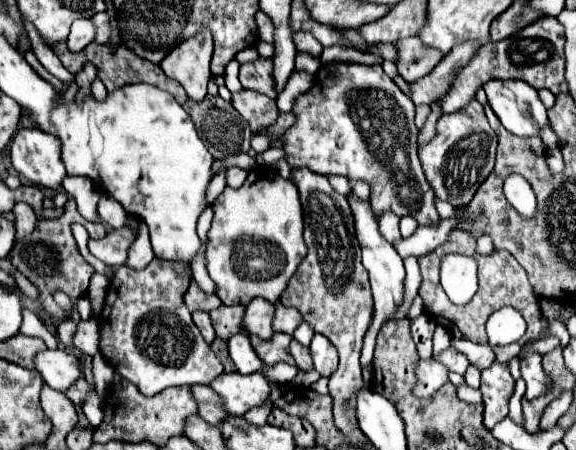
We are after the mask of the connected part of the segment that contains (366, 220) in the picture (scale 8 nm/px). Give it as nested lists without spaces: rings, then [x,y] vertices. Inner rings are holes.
[[[353,192],[347,194],[353,218],[355,218],[355,232],[357,232],[357,240],[359,246],[363,250],[363,266],[369,272],[369,282],[371,282],[371,290],[373,290],[373,298],[375,298],[375,316],[373,316],[373,324],[369,328],[369,334],[377,334],[377,330],[387,322],[387,318],[391,318],[397,308],[403,302],[403,278],[405,278],[405,268],[403,268],[403,260],[397,254],[397,250],[381,236],[379,232],[379,218],[375,218],[375,212],[371,212],[371,202],[369,200],[359,200]]]

